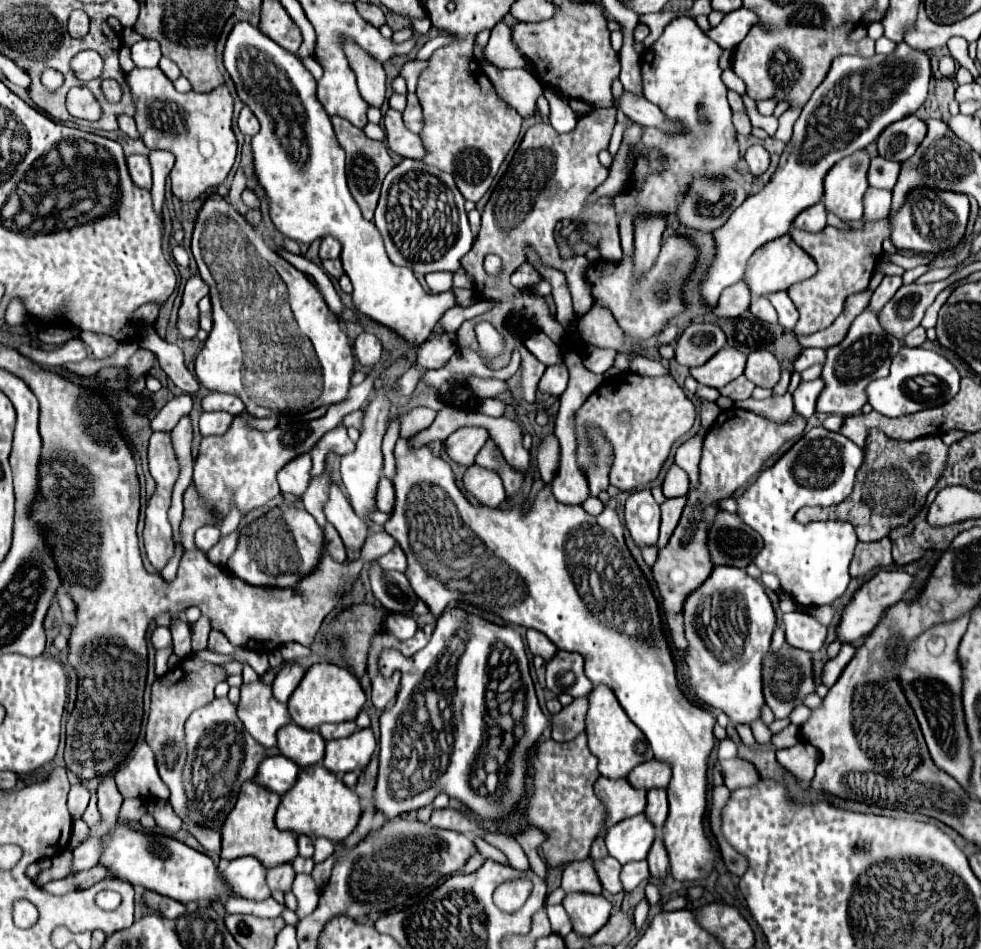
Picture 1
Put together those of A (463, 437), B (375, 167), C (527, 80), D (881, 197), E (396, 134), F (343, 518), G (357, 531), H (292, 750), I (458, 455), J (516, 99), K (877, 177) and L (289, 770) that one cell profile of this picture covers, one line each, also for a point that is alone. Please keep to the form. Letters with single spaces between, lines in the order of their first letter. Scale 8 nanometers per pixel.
A I
B
C J
D
E
F G
H
K
L

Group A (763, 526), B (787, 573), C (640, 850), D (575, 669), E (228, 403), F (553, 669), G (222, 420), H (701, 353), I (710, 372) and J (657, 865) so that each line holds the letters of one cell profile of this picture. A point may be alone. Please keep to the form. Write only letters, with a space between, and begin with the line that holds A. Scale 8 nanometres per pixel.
A B
C
D F
E
G
H
I
J

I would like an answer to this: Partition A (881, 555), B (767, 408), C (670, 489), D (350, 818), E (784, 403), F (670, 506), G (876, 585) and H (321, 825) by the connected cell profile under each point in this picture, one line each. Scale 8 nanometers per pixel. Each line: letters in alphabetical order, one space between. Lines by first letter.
A
B E
C
D H
F
G

